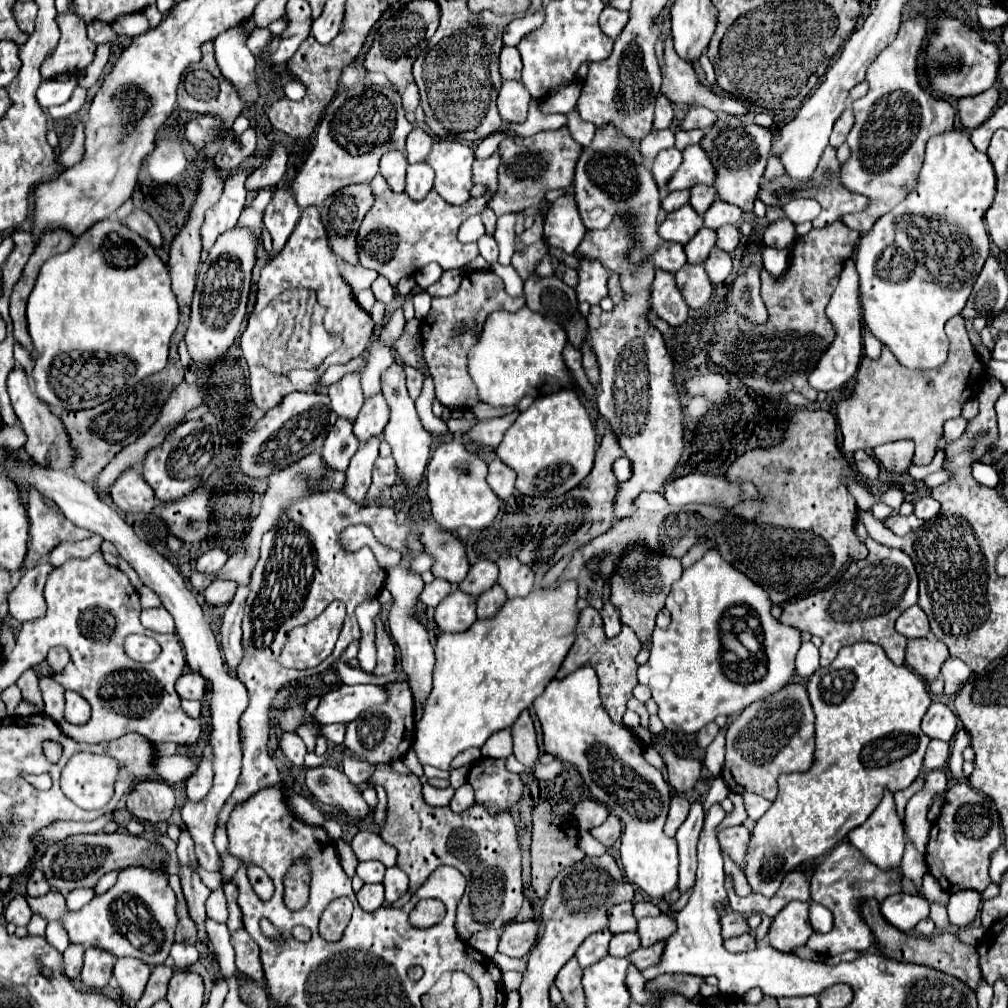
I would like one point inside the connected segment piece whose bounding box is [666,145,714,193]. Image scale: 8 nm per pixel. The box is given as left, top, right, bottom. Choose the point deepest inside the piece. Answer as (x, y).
(695, 168)

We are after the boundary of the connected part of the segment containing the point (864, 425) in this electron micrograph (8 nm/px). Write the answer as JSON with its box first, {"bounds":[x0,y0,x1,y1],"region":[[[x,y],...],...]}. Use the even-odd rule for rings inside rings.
{"bounds":[836,315,986,465],"region":[[[956,315],[946,323],[946,335],[950,339],[948,361],[938,369],[914,371],[898,363],[894,353],[882,345],[878,359],[862,357],[856,371],[854,395],[840,401],[836,417],[842,431],[842,451],[854,453],[856,449],[874,449],[876,445],[900,439],[912,439],[916,443],[914,465],[928,465],[936,453],[938,441],[944,433],[944,423],[962,413],[968,399],[978,393],[986,367],[966,333],[966,321]]]}

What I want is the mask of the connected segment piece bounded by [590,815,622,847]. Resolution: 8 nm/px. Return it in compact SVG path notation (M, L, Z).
M608 815L608 819L606 819L600 827L594 827L590 833L592 833L602 845L612 847L612 845L618 841L618 837L620 837L622 827L620 827L620 821L618 821L616 815Z

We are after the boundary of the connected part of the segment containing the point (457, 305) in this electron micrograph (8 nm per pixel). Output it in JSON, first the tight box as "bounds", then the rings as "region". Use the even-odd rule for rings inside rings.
{"bounds":[420,271,524,409],"region":[[[472,271],[466,273],[458,291],[450,297],[434,297],[432,299],[432,309],[428,313],[428,317],[422,321],[420,333],[422,333],[422,347],[424,347],[424,359],[428,363],[430,375],[434,379],[436,385],[436,399],[450,409],[472,409],[476,403],[482,403],[478,397],[478,389],[474,385],[474,381],[468,375],[468,351],[474,347],[474,343],[478,343],[482,329],[484,329],[484,321],[486,317],[496,311],[496,309],[506,309],[506,311],[518,311],[520,307],[524,307],[524,295],[520,297],[510,297],[504,291],[504,283],[502,279],[494,273],[494,271]]]}

